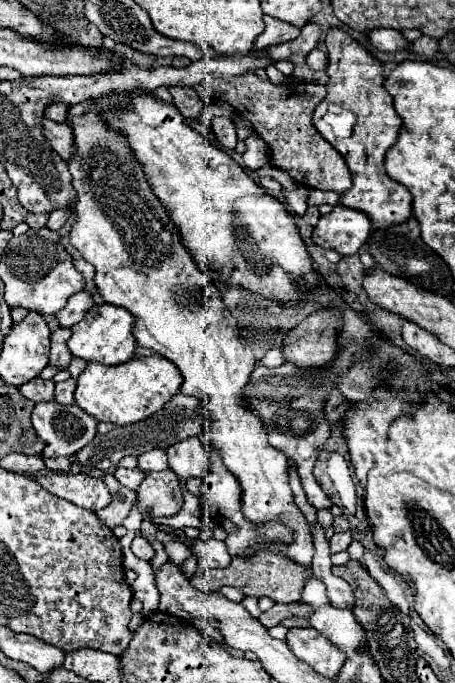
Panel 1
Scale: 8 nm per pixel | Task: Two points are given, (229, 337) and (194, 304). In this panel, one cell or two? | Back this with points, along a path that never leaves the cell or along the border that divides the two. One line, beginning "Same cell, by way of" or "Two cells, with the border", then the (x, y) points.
Same cell, by way of (213, 319)

